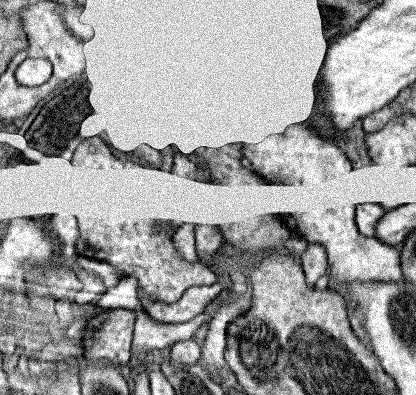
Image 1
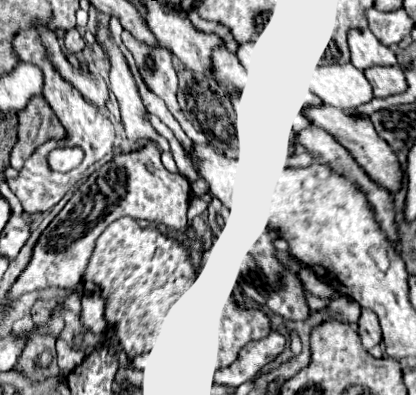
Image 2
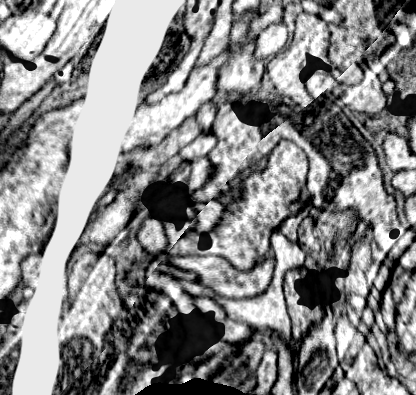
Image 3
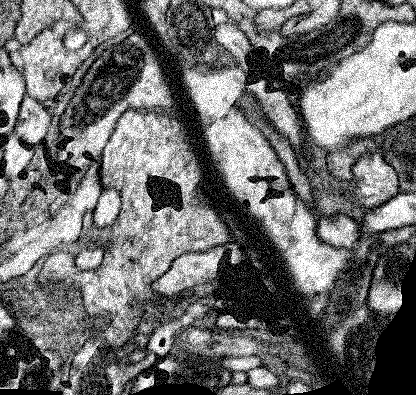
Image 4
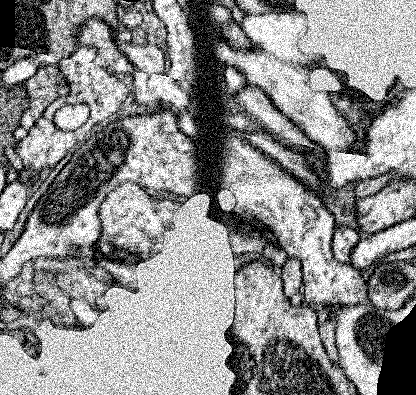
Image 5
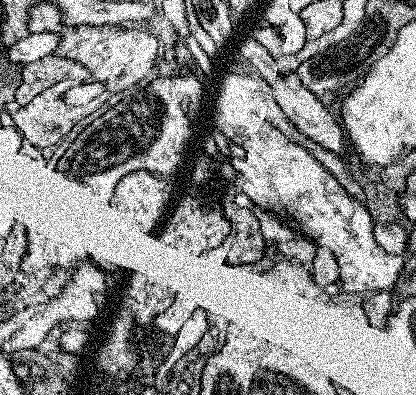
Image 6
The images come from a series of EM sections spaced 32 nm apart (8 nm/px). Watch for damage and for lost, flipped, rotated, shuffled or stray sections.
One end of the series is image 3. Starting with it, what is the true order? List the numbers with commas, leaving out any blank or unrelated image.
3, 1, 5, 2, 6, 4

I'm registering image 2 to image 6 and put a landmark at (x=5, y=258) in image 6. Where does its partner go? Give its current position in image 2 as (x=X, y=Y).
(x=7, y=275)

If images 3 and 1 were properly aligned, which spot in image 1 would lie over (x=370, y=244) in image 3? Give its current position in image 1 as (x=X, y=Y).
(x=9, y=309)

